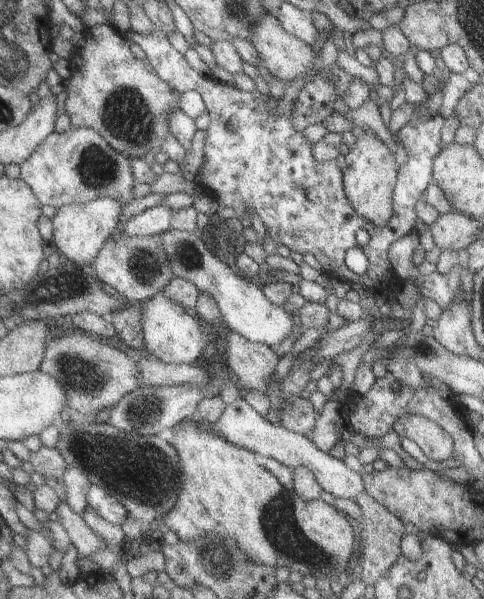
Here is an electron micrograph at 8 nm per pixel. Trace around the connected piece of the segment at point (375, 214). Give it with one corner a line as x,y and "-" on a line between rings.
367,133
357,139
345,157
347,166
343,172
349,200
352,200
352,204
358,208
358,212
362,212
366,220
374,222
376,226
386,226
395,216
395,191
401,170
394,150
380,136

